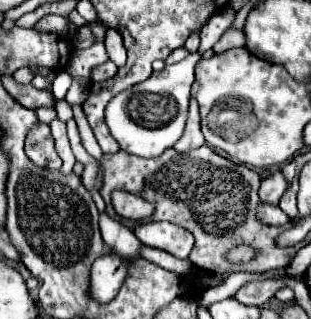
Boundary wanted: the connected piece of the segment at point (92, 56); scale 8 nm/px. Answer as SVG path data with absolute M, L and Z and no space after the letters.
M99 21L89 23L93 35L95 35L95 43L89 49L81 49L77 51L77 55L71 55L71 61L67 65L67 73L73 77L83 77L83 79L91 79L91 71L95 67L99 67L101 63L107 61L107 53L105 53L105 27Z

